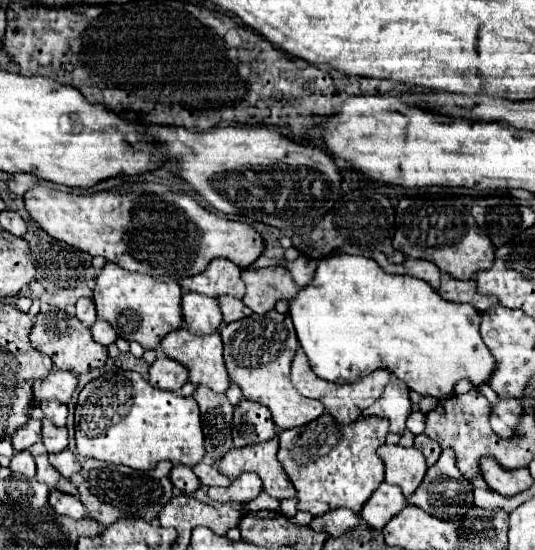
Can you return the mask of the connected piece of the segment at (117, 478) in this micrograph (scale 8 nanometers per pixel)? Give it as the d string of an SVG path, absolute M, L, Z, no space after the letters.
M84 459L80 463L80 471L74 473L70 477L70 481L78 487L78 499L84 503L84 507L88 509L88 515L92 519L96 519L102 525L112 525L114 521L122 519L122 517L132 517L132 519L144 519L148 523L156 523L154 519L158 517L160 509L172 499L172 481L170 481L170 469L172 463L170 461L162 461L158 463L154 469L148 471L148 475L144 471L136 471L124 465L112 465L112 463L104 463L98 459Z

